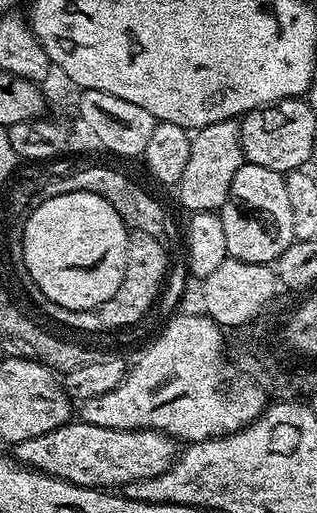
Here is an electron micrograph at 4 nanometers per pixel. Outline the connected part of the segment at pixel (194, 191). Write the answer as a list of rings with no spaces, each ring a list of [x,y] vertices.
[[[232,119],[216,121],[207,127],[197,128],[191,134],[188,149],[188,165],[184,165],[184,177],[176,184],[178,199],[187,207],[187,212],[221,212],[224,201],[232,189],[232,177],[242,168],[242,146],[238,123]]]

